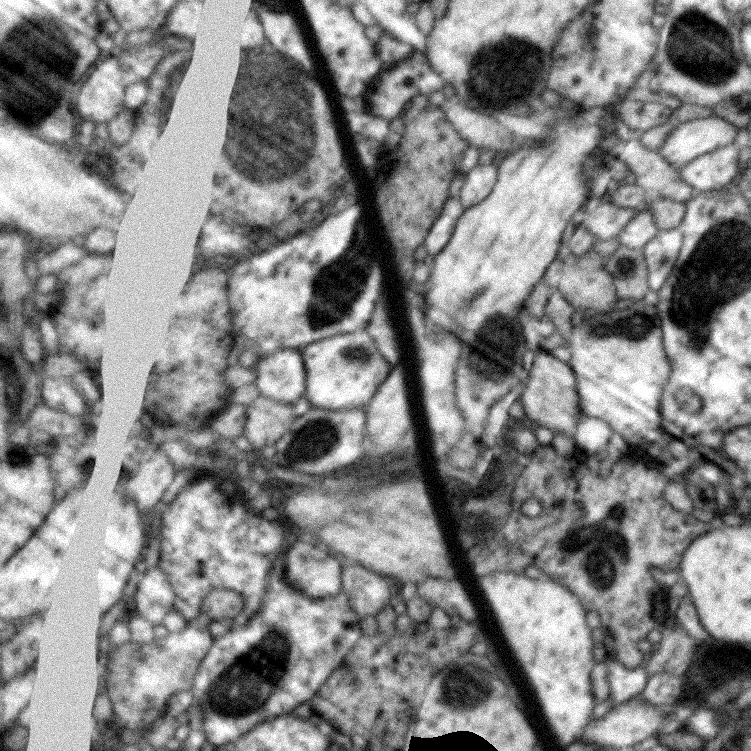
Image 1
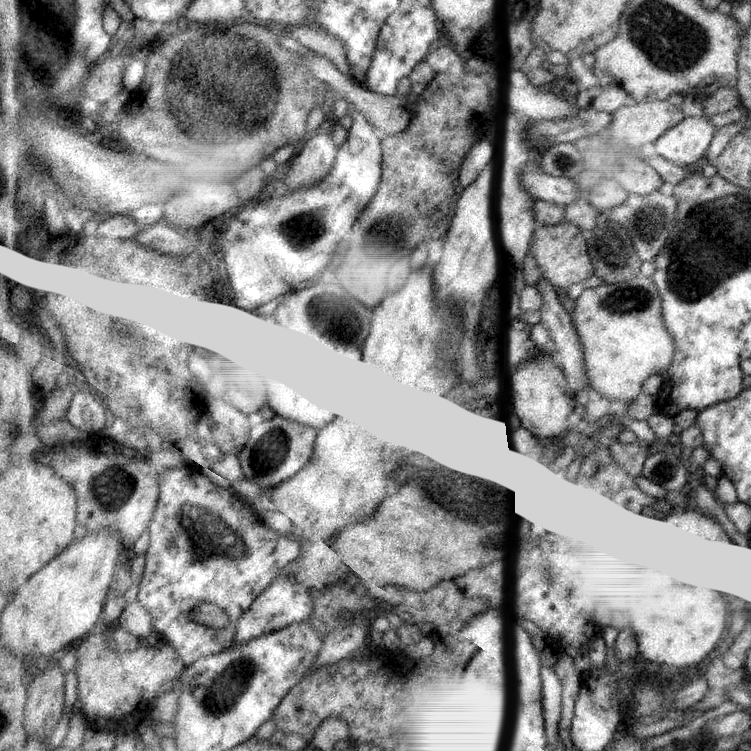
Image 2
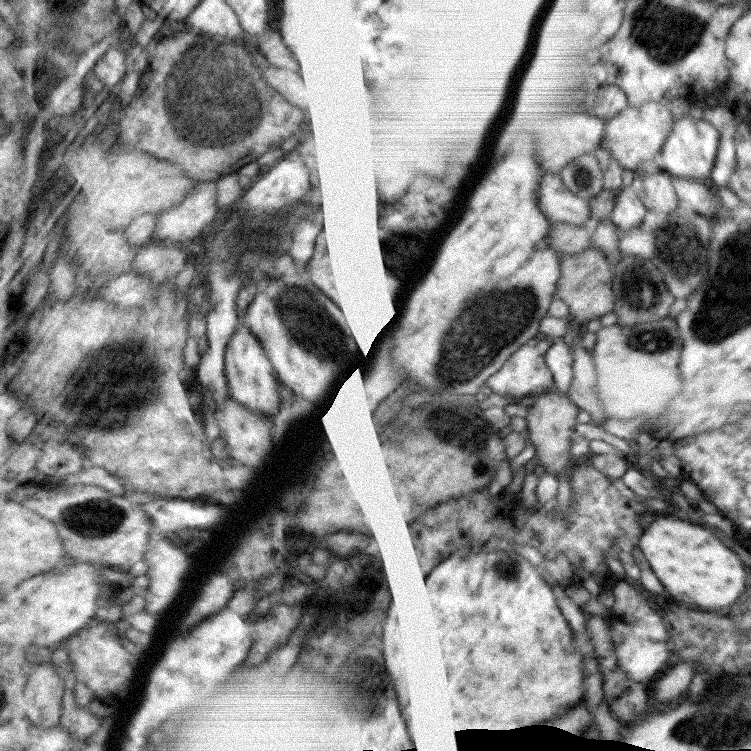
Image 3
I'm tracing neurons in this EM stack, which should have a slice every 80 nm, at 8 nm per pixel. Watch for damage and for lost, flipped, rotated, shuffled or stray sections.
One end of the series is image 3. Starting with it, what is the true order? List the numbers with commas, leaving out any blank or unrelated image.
3, 2, 1

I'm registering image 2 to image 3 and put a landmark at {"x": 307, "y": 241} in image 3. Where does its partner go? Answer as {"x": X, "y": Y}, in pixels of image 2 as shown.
{"x": 341, "y": 244}

